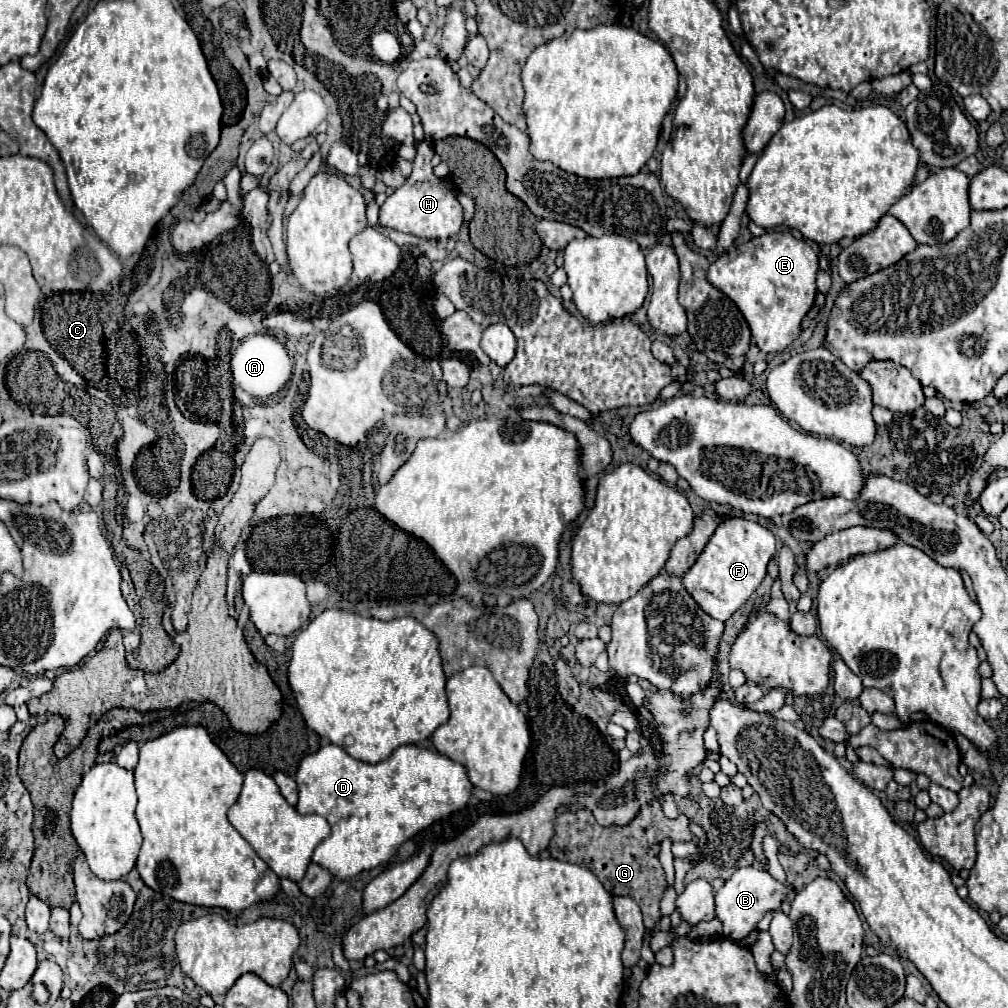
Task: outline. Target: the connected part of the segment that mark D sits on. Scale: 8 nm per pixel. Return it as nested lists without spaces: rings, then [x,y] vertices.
[[[337,745],[322,747],[299,763],[295,775],[299,803],[295,809],[301,815],[321,815],[331,825],[331,837],[315,849],[311,861],[327,869],[337,879],[351,879],[361,871],[369,871],[387,863],[407,839],[429,827],[433,821],[463,809],[473,789],[465,769],[459,763],[453,763],[449,757],[421,749],[417,745],[401,745],[391,753],[391,757],[377,765],[357,761]]]

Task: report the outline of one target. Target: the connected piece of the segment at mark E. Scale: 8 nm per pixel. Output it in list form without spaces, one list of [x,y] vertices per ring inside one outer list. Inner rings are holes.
[[[769,231],[721,255],[715,263],[711,263],[707,279],[713,287],[725,293],[739,307],[745,321],[749,323],[755,345],[763,353],[777,353],[789,347],[801,335],[801,321],[811,309],[817,295],[817,271],[819,271],[817,253],[803,239],[795,239],[789,231]]]

